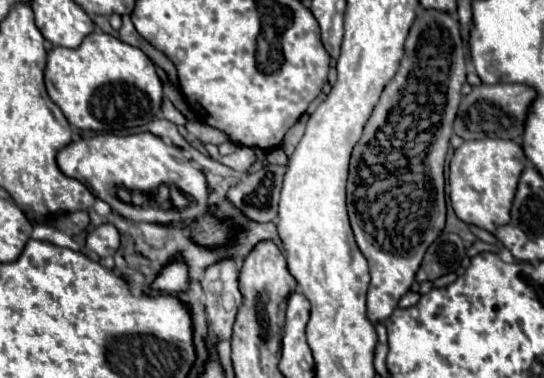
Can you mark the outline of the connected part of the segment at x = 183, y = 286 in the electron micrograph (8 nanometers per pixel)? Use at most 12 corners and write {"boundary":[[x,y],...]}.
{"boundary":[[171,259],[155,275],[151,291],[183,293],[191,287],[189,267]]}

